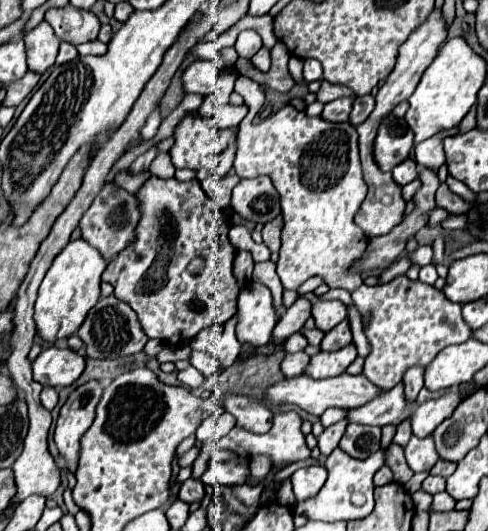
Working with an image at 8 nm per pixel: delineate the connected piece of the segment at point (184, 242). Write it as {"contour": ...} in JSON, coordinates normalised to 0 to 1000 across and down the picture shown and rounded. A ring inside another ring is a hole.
{"contour":[[[309,333],[285,356],[281,375],[289,382],[293,401],[281,424],[281,454],[219,499],[207,525],[232,537],[240,563],[268,574],[268,582],[281,589],[293,627],[305,638],[383,650],[412,620],[461,608],[482,593],[482,563],[498,548],[498,537],[490,537],[477,518],[482,465],[465,450],[473,424],[457,409],[445,382],[432,371],[424,371],[424,363],[412,356],[412,345],[404,337],[375,345],[363,337]],[[400,484],[420,484],[420,503],[412,507],[412,514],[391,518],[383,510],[383,499]],[[305,507],[314,507],[326,518],[301,518]]]}

